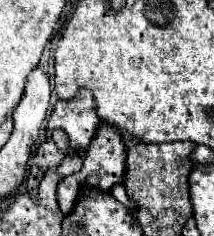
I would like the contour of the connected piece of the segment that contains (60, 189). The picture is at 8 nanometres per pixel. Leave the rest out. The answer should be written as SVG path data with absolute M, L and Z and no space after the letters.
M105 122L99 124L97 134L93 136L91 144L85 150L85 160L83 160L83 168L71 176L65 176L59 180L57 186L57 202L63 214L69 214L69 210L75 206L75 198L79 198L83 186L91 186L91 188L99 188L103 192L109 192L111 186L119 182L123 182L125 178L125 160L127 160L127 146L121 140L121 134L115 126L105 126Z

